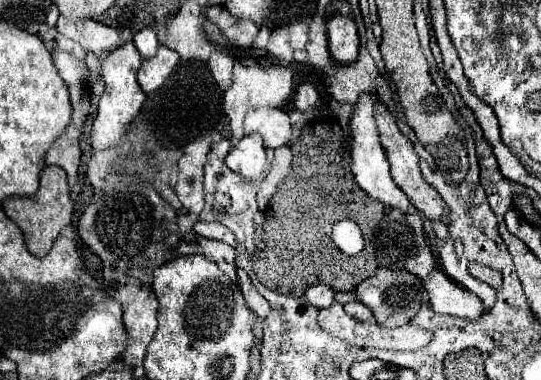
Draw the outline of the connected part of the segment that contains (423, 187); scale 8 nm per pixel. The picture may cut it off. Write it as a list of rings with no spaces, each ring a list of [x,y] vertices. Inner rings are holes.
[[[375,93],[373,95],[373,101],[375,101],[375,119],[377,119],[377,127],[379,127],[379,137],[381,137],[381,145],[383,149],[387,151],[387,159],[391,163],[391,175],[393,175],[393,181],[405,191],[405,195],[411,199],[411,203],[427,217],[427,219],[437,219],[437,221],[443,221],[447,223],[449,221],[449,209],[445,205],[445,201],[441,199],[441,195],[423,179],[421,175],[421,169],[419,169],[419,157],[415,153],[415,147],[413,143],[399,131],[393,115],[387,111],[387,107],[377,99]]]

